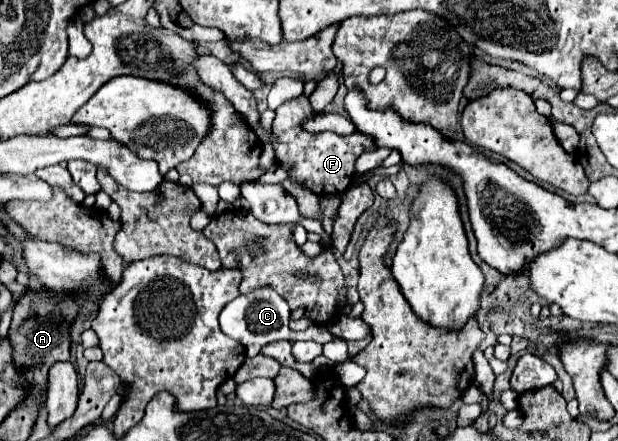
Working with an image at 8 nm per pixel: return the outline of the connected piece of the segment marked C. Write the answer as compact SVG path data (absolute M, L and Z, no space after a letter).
M263 287L257 291L251 291L249 295L239 295L237 299L233 299L231 303L227 303L219 315L219 323L221 323L221 331L239 341L249 357L255 357L259 353L259 349L271 341L279 341L279 339L293 339L293 341L314 341L319 344L325 344L333 339L333 335L326 326L311 325L307 331L303 333L295 333L289 329L289 305L287 301L275 293L271 287Z

